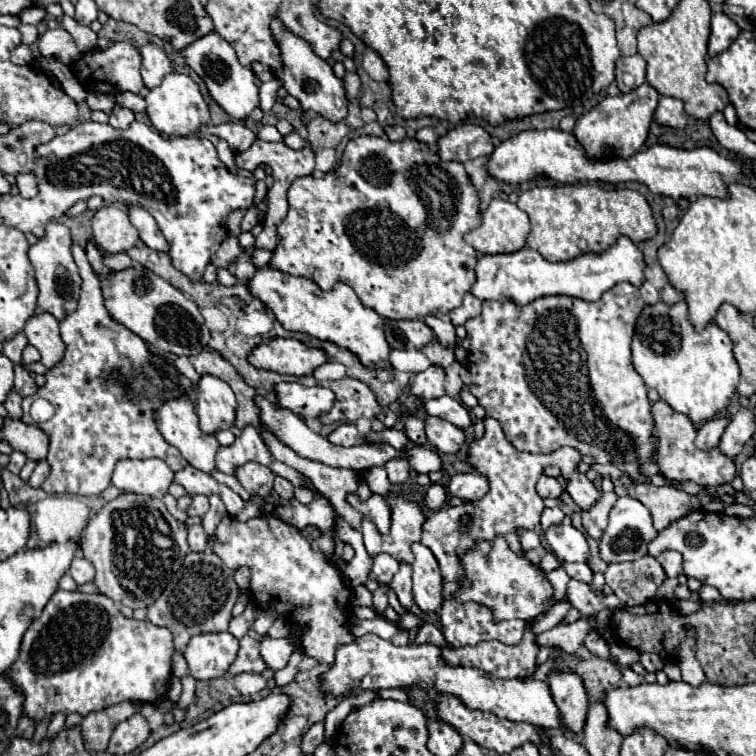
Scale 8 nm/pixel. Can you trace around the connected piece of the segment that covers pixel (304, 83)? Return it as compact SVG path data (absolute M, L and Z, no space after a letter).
M273 16L271 20L271 36L277 44L277 48L281 50L281 58L283 58L283 76L289 76L285 80L285 90L295 96L299 102L301 102L301 108L307 112L307 110L313 110L317 114L321 114L323 118L331 120L331 122L339 122L347 116L347 96L345 96L345 88L343 88L343 80L339 80L331 66L321 60L311 44L293 34L291 30L287 30L283 26L283 22L279 20L279 16Z

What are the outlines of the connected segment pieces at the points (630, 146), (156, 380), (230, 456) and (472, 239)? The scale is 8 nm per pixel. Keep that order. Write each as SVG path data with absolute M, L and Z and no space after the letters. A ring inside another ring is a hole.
M643 84L629 94L621 94L617 98L605 96L593 110L583 114L575 122L575 138L583 146L585 154L591 160L605 156L621 156L631 158L635 152L639 152L647 140L649 126L653 122L653 112L659 104L659 92L651 84Z
M75 244L73 254L83 284L75 314L69 314L59 324L65 354L61 362L47 370L47 384L23 400L23 422L41 428L49 436L47 462L51 472L41 488L47 494L87 496L101 494L111 484L111 466L115 466L119 458L157 456L163 458L173 472L183 470L187 460L175 446L163 440L155 422L155 410L171 398L193 398L195 390L189 388L181 392L161 356L103 310L99 280L87 262L85 250ZM35 398L45 398L53 404L55 416L49 422L37 424L31 420L29 406Z
M253 426L243 428L241 436L231 446L221 446L217 454L217 470L223 474L235 474L235 470L247 462L257 462L271 466L271 452L261 440L259 432Z
M493 198L481 216L481 226L463 238L479 254L513 254L527 244L529 218L515 204Z

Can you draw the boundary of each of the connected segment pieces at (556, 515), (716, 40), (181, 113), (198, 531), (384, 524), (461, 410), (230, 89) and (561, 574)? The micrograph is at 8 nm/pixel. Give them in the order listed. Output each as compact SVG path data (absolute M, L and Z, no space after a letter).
M545 508L543 514L541 514L541 528L543 530L549 530L551 526L561 524L563 518L565 518L565 514L559 508Z
M721 10L711 14L711 36L709 36L709 56L717 56L725 52L731 42L739 36L741 28Z
M167 74L163 82L149 90L147 102L147 116L153 128L167 136L191 136L199 130L199 126L209 124L209 110L199 92L199 86L185 74Z
M201 524L189 526L189 546L193 552L205 552L207 550L207 538Z
M349 492L345 500L361 516L371 518L375 522L375 526L377 526L377 532L381 532L381 534L389 532L389 526L391 526L391 506L389 506L389 502L381 494L371 492L371 496L367 500L361 500L355 492Z
M451 396L425 400L423 402L423 412L429 414L429 416L443 418L443 420L455 424L457 428L467 428L473 422L471 416L469 416L469 410L459 400L455 400Z
M211 32L193 44L185 48L185 60L191 70L195 70L201 80L205 82L211 98L233 118L233 120L245 120L259 104L259 88L257 88L257 76L251 68L245 68L237 58L235 50L231 50L229 42L223 42L219 34Z
M555 568L553 572L547 572L543 574L545 580L551 584L553 588L553 600L563 600L565 598L565 588L567 588L567 582L571 580L569 574L563 570L563 568Z

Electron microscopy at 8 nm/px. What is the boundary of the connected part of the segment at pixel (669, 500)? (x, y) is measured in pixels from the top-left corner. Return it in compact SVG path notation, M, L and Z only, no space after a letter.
M635 484L633 496L641 500L653 518L655 530L667 528L671 522L683 518L683 514L691 512L689 494L677 488L667 486L651 486L651 484Z

